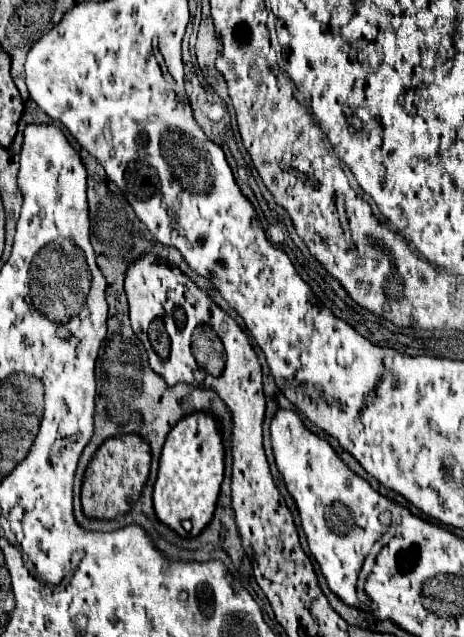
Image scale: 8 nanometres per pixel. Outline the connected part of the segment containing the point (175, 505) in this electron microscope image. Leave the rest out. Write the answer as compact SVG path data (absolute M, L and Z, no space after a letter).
M192 413L180 419L180 423L168 433L154 483L154 511L156 519L176 531L182 537L182 523L190 521L190 537L196 537L212 519L220 485L224 479L224 447L218 423L208 413Z

